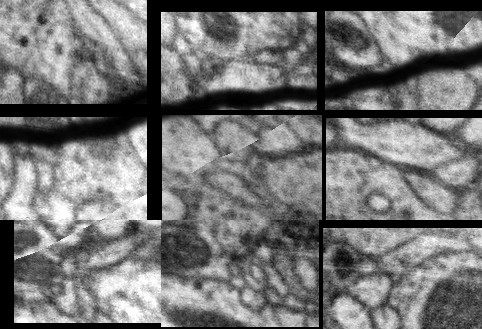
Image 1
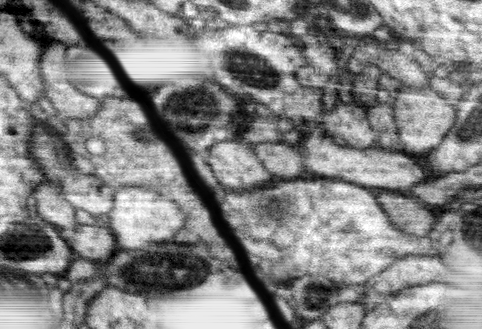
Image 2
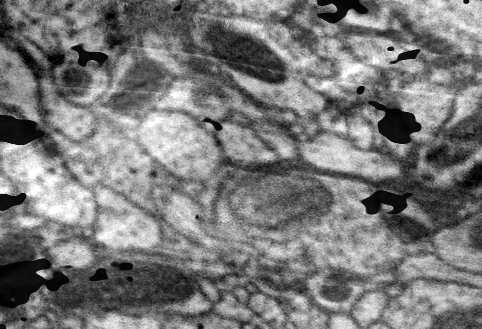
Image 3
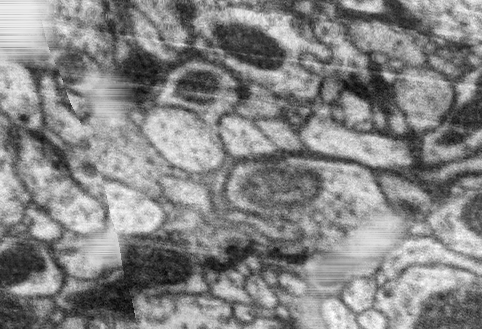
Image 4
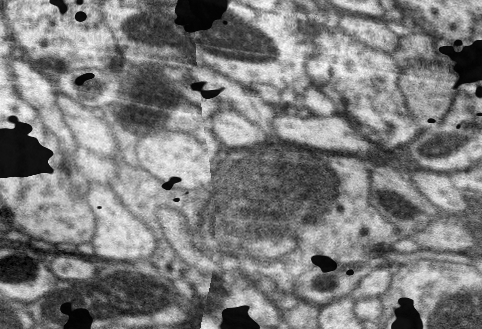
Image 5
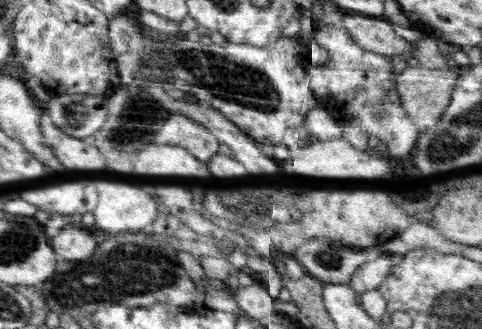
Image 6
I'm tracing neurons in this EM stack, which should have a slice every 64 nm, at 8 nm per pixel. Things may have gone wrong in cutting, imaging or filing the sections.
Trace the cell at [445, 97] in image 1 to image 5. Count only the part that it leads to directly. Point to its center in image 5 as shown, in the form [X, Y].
[428, 93]

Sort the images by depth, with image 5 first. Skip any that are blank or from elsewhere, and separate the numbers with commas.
5, 6, 3, 4, 2, 1

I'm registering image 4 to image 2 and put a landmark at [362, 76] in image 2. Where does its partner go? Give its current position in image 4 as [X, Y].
[366, 57]

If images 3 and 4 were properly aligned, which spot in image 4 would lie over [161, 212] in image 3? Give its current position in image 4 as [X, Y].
[164, 197]

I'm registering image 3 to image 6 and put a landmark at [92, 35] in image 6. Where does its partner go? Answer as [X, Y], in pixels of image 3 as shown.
[87, 5]

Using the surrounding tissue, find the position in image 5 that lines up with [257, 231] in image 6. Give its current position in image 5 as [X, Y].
[260, 233]

